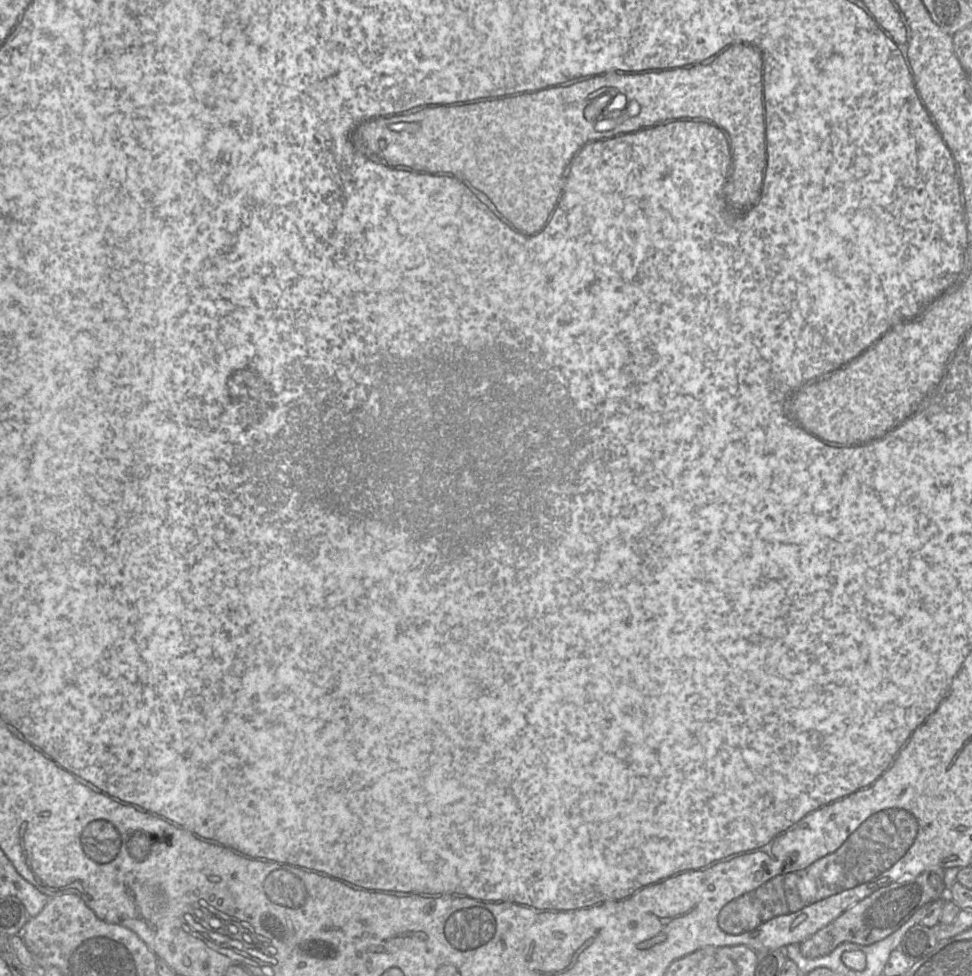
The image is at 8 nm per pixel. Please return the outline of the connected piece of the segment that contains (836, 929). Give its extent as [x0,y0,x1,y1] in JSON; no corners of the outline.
[799,868,947,959]

